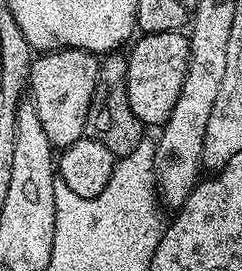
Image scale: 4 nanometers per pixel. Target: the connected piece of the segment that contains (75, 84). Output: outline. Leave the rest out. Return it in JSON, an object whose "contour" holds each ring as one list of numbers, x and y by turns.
{"contour":[[50,49,32,58,27,93,54,150,62,151,86,136,85,124,101,70,98,54,82,49]]}

